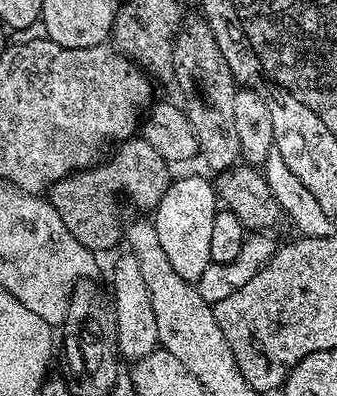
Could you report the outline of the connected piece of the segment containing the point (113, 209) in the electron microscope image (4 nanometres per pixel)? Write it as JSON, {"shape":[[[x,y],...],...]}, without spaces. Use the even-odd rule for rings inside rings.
{"shape":[[[132,138],[122,141],[118,145],[119,153],[116,154],[115,160],[111,160],[103,169],[99,166],[92,166],[86,169],[85,175],[75,174],[66,180],[59,180],[49,190],[49,199],[51,204],[61,214],[61,222],[69,226],[69,234],[81,242],[90,252],[102,254],[107,252],[115,243],[121,240],[121,224],[119,228],[119,208],[115,205],[115,195],[118,194],[119,188],[136,204],[139,208],[154,210],[161,202],[161,198],[167,192],[173,179],[172,170],[167,161],[163,160],[161,154],[142,138]]]}

